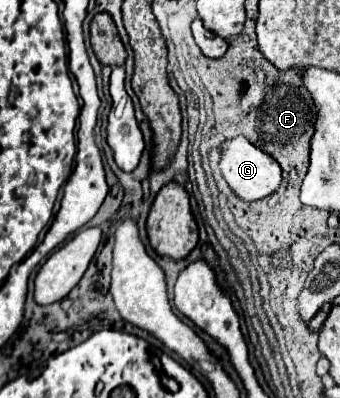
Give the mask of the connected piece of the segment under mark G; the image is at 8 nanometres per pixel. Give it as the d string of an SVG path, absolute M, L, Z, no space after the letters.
M235 137L235 139L229 139L223 143L219 169L221 169L221 175L225 177L227 185L243 201L259 201L259 199L267 197L269 193L273 193L281 183L279 163L271 155L261 153L261 149L251 145L247 137Z

